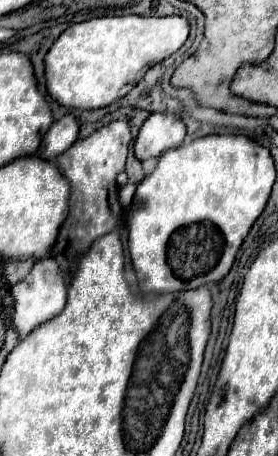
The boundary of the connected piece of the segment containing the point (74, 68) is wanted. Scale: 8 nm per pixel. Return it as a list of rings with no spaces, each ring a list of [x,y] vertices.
[[[103,16],[69,26],[45,56],[45,76],[49,94],[67,108],[103,108],[123,98],[157,62],[175,54],[189,36],[189,20],[183,16]]]

